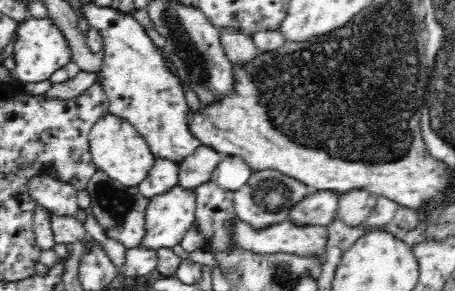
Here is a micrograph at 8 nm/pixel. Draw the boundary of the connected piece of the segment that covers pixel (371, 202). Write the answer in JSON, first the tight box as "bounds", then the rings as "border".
{"bounds":[338,190,378,226],"border":[[[351,190],[340,195],[338,216],[346,226],[362,226],[377,205],[378,195],[367,190]]]}

